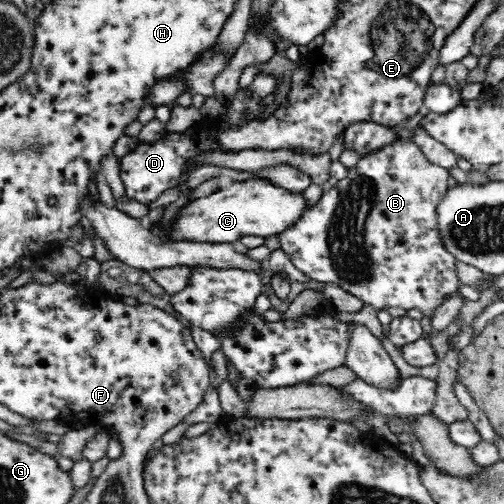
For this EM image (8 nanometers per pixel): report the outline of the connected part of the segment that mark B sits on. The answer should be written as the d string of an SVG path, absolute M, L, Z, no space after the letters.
M399 138L392 144L385 145L384 148L377 149L376 152L362 157L354 167L348 168L347 175L342 180L338 180L333 187L328 186L321 194L318 202L305 213L302 213L302 222L298 222L298 226L294 226L294 230L288 230L286 234L282 234L282 238L280 238L281 250L304 275L306 274L314 280L320 280L320 282L338 284L340 288L348 290L350 294L354 294L362 302L372 304L377 311L390 308L390 306L402 306L406 310L418 308L421 310L422 316L427 316L431 320L434 310L445 301L444 296L456 293L456 286L459 283L458 276L456 276L456 266L454 266L457 260L442 245L440 228L437 227L437 205L440 204L440 200L445 196L446 190L449 189L446 183L448 176L448 169L430 162L430 159L417 144Z

